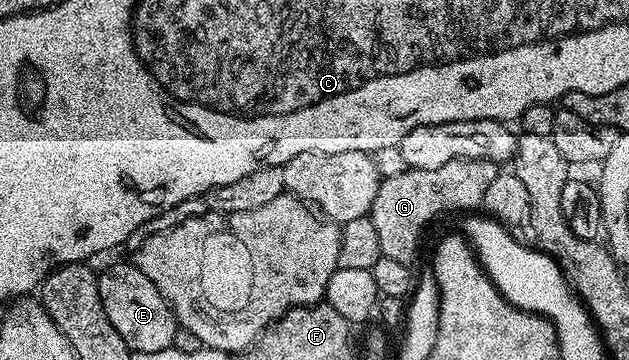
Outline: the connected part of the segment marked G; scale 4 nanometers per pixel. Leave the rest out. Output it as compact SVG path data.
M451 160L443 168L430 170L405 169L399 176L382 178L379 192L371 204L367 217L375 224L379 236L379 248L382 258L399 260L399 264L412 267L417 254L417 245L421 242L421 233L432 218L445 214L448 210L473 212L478 209L491 180L499 172L498 163L487 160Z

